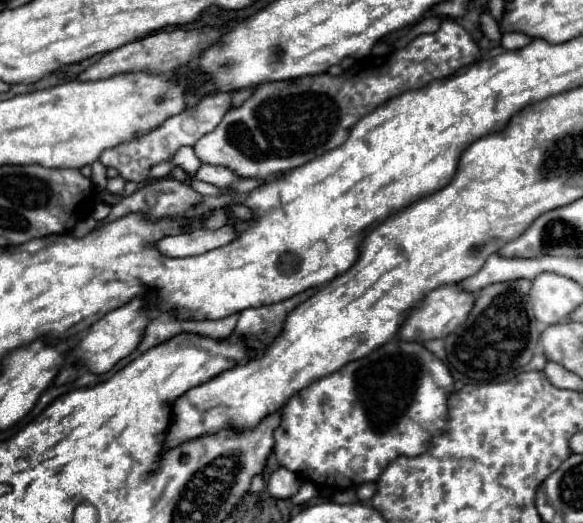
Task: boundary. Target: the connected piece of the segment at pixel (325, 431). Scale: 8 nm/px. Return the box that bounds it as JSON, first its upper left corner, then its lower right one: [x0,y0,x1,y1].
[275,338,453,488]

